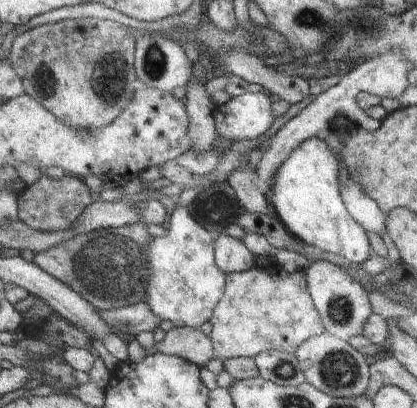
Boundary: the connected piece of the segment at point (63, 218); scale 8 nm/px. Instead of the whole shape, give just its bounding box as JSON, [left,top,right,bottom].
[16,173,94,232]

